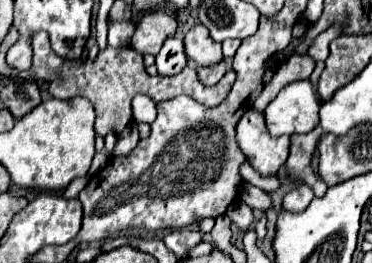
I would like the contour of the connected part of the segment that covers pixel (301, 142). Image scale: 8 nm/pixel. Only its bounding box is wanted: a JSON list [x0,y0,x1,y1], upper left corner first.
[287,129,327,197]

